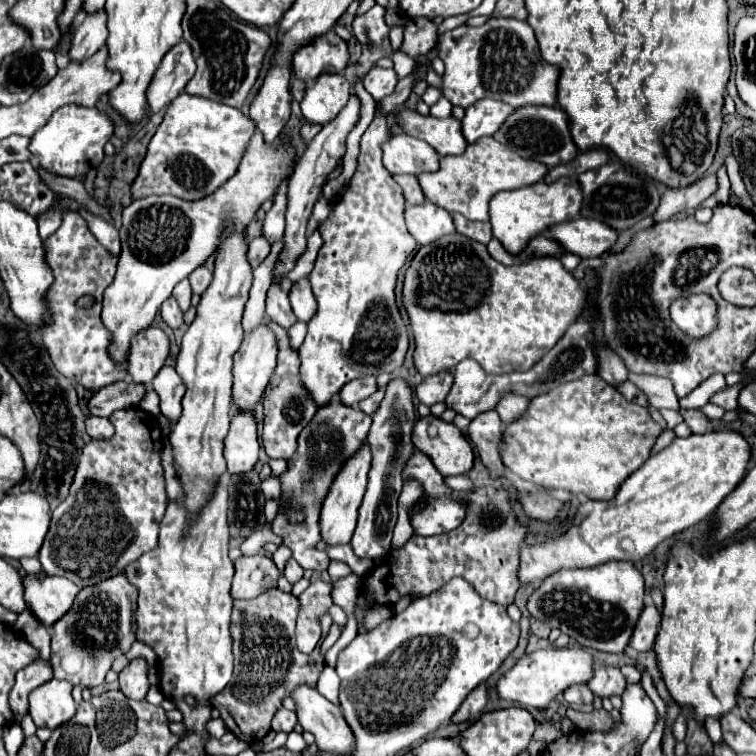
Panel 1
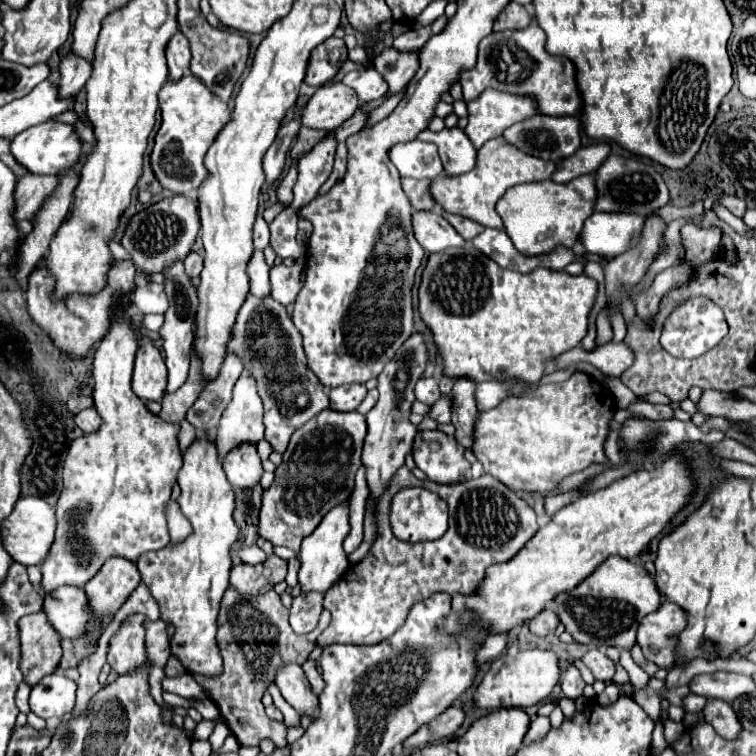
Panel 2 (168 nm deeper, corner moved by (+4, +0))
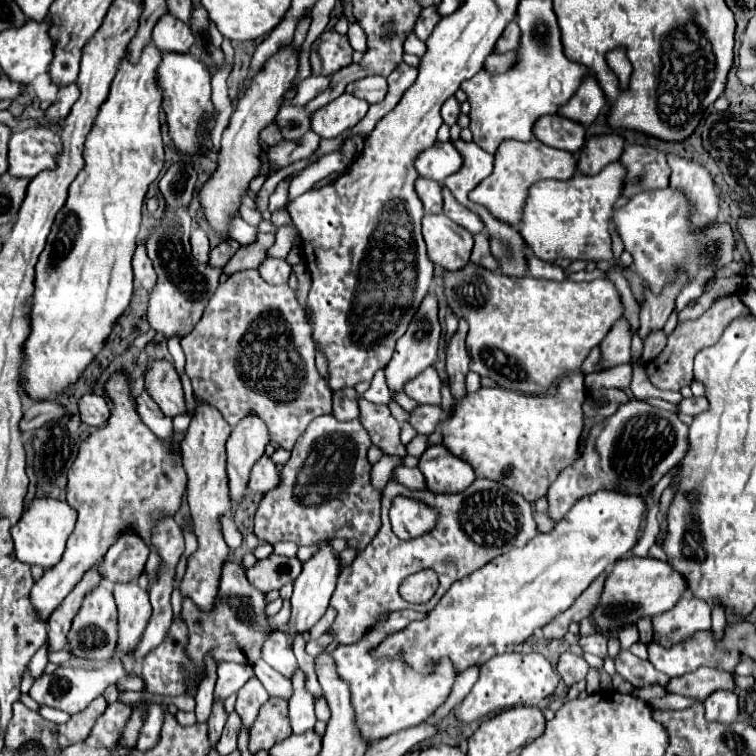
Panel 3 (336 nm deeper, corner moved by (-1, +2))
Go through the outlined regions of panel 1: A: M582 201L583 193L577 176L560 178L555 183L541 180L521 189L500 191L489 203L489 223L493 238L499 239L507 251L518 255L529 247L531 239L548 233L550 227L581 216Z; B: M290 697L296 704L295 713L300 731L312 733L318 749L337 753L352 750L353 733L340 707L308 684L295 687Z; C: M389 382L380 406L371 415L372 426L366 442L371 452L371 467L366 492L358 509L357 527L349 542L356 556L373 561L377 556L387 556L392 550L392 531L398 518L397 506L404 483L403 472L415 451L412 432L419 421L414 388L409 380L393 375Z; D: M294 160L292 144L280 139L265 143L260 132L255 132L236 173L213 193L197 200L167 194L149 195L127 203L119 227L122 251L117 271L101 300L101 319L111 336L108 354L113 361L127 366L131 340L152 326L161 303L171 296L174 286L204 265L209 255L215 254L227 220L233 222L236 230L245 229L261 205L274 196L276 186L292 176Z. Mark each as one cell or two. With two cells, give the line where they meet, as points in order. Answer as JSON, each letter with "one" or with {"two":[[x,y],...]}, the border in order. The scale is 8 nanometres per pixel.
{"A":"one","B":"one","C":"one","D":"one"}

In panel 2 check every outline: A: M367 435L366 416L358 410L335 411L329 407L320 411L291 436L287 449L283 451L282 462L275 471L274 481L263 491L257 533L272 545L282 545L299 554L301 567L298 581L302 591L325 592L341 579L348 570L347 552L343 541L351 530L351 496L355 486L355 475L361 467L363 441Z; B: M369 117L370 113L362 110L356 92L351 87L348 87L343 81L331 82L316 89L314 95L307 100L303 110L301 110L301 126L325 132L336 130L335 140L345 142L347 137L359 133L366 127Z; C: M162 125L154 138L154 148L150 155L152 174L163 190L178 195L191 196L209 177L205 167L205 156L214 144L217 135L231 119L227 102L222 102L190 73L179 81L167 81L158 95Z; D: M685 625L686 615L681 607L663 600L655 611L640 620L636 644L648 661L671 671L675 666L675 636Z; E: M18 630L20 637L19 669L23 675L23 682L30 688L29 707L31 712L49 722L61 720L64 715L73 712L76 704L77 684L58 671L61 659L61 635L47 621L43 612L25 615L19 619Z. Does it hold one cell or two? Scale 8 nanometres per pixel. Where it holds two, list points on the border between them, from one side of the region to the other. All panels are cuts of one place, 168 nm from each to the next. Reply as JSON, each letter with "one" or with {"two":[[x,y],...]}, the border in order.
{"A":{"two":[[349,499],[337,503],[321,519],[311,533],[301,541],[299,553]]},"B":{"two":[[360,103],[351,116],[336,130]]},"C":"one","D":"one","E":{"two":[[57,671],[42,677],[31,688]]}}

